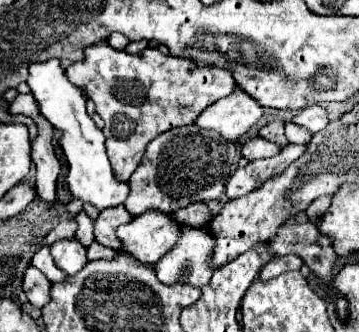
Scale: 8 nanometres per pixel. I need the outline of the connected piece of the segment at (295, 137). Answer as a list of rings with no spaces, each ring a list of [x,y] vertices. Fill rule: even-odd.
[[[286,121],[284,131],[286,131],[286,137],[288,137],[290,143],[308,143],[310,137],[312,137],[308,129],[302,129],[300,125],[294,125],[294,121]]]

